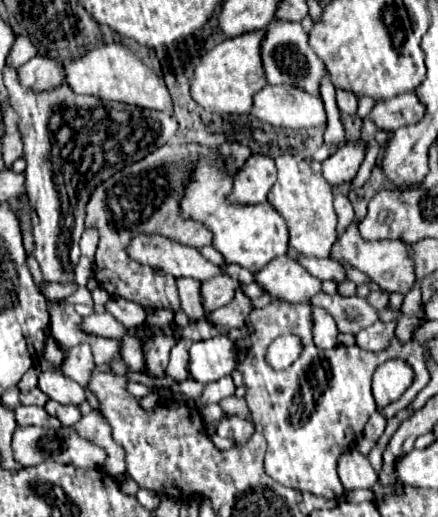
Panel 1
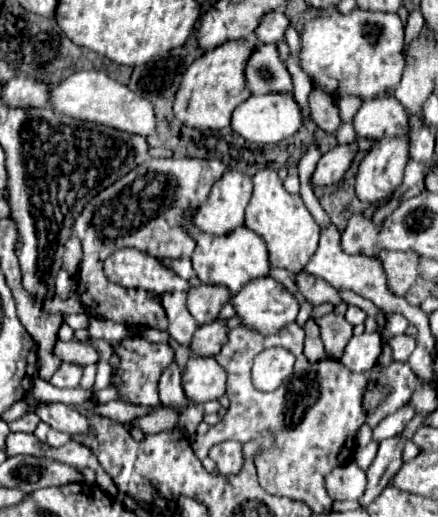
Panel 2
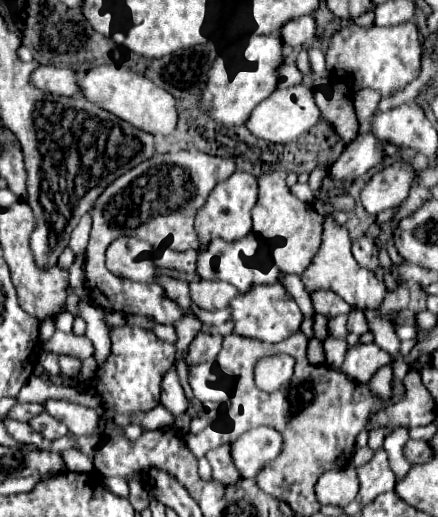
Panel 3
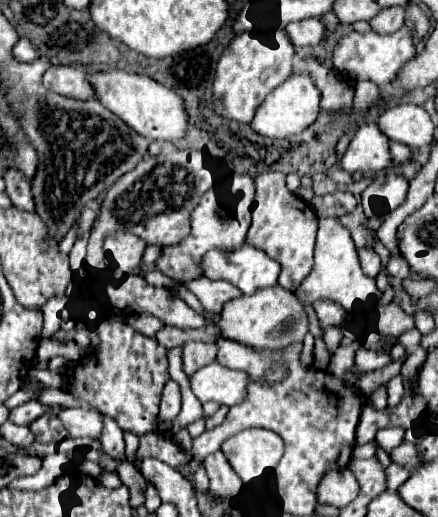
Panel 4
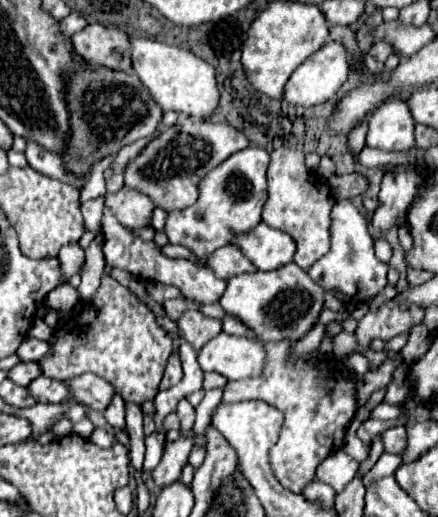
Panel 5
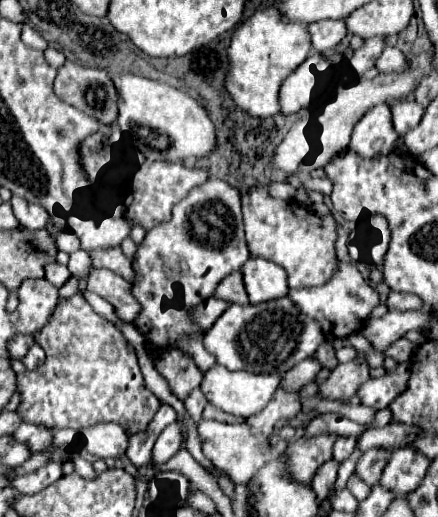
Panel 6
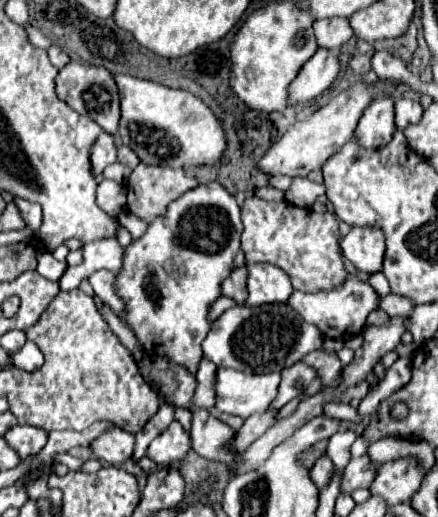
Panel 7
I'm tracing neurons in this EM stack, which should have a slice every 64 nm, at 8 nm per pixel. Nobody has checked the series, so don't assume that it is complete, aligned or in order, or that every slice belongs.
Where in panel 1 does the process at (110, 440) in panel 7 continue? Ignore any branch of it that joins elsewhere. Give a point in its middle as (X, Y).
(61, 389)

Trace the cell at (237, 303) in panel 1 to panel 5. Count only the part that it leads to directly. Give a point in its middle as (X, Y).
(195, 328)

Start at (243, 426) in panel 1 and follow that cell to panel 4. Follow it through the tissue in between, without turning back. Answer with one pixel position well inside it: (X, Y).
(223, 483)

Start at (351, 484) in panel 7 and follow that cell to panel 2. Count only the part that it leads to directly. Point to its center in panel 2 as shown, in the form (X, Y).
(429, 439)

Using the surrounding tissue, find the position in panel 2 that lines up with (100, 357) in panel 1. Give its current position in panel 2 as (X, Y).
(86, 379)

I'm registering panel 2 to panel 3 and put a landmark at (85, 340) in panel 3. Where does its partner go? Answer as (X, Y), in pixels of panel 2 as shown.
(83, 349)

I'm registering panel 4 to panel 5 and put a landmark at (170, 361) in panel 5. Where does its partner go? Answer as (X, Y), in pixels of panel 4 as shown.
(165, 394)

